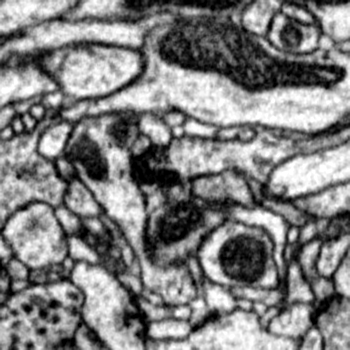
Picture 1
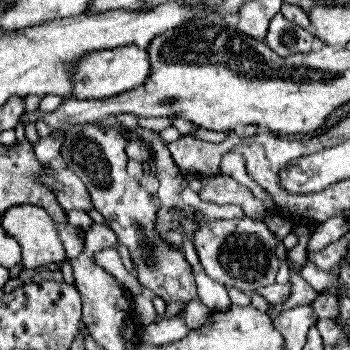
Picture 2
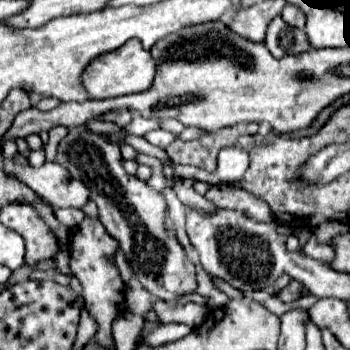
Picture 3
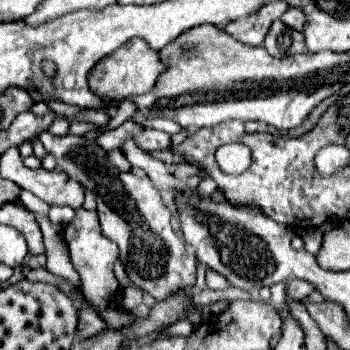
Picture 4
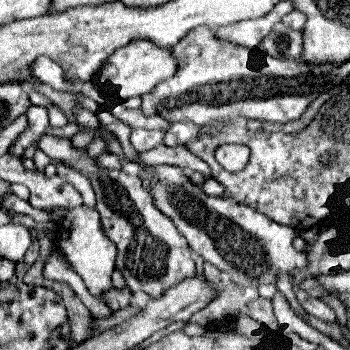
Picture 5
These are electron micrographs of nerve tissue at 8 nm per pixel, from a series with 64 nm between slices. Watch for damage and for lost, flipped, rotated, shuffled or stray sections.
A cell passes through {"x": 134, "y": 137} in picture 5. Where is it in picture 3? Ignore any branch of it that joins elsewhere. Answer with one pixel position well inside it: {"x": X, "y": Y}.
{"x": 161, "y": 138}

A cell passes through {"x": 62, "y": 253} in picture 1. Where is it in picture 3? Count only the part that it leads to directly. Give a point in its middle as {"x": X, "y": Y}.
{"x": 41, "y": 243}

